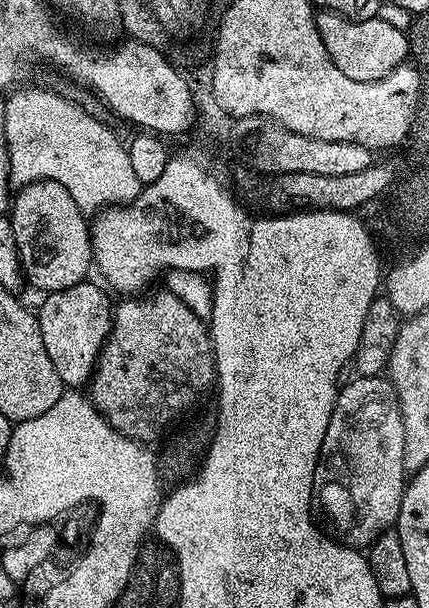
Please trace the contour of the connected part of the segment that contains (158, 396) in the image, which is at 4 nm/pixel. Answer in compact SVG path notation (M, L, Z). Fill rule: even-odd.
M165 287L159 288L159 293L148 293L149 292L145 295L135 296L133 299L119 300L122 302L120 302L119 305L117 302L117 304L113 306L114 322L110 325L110 334L104 343L104 347L100 351L98 362L94 368L94 374L90 376L90 380L88 382L88 396L90 402L98 408L102 418L104 418L104 420L109 423L113 429L120 431L120 435L124 435L128 439L132 439L139 443L151 443L150 441L156 440L157 437L160 436L161 433L164 432L165 429L181 415L181 413L188 412L189 409L192 408L193 405L209 391L209 389L211 392L212 386L216 381L214 342L207 322L203 320L203 318L197 317L192 310L189 310L176 295L170 293Z

